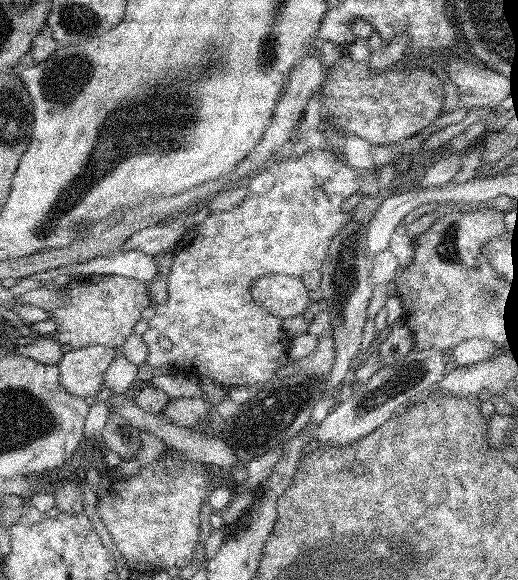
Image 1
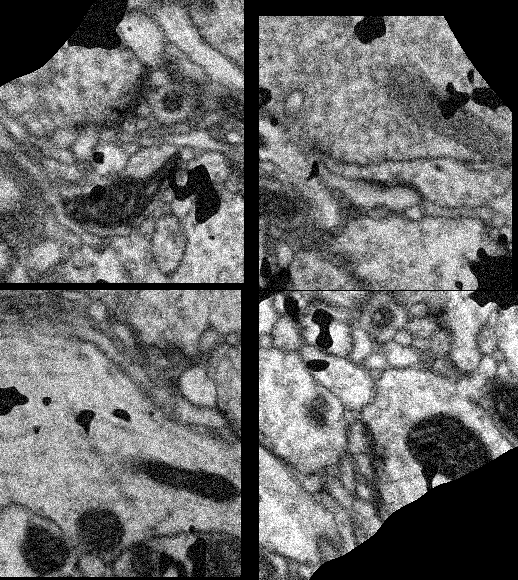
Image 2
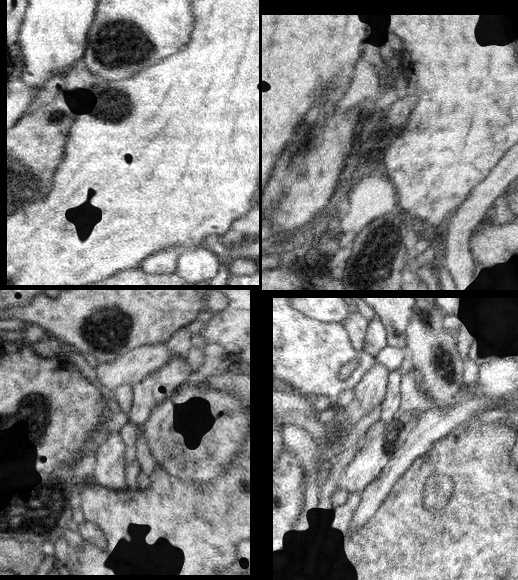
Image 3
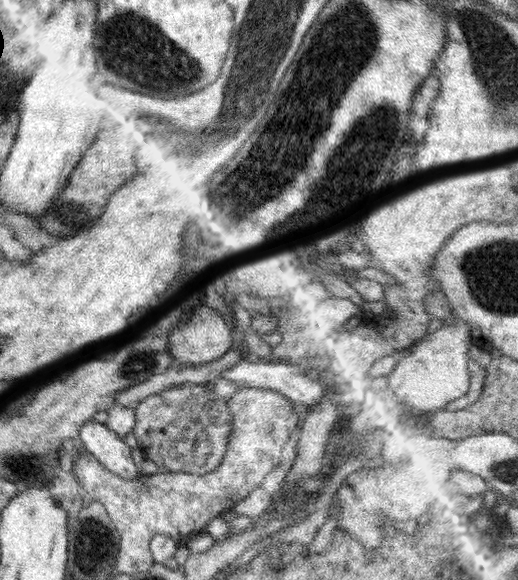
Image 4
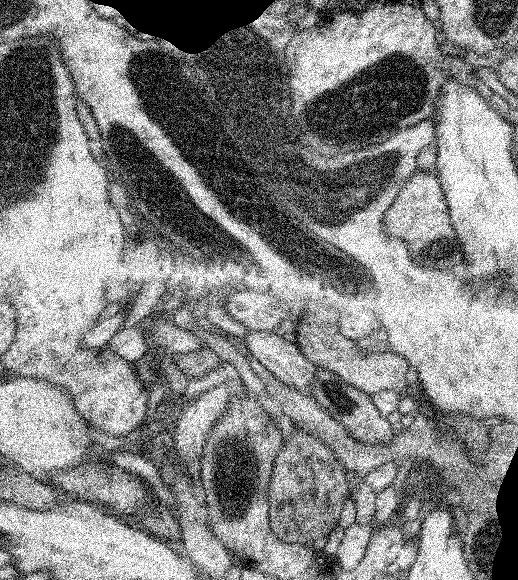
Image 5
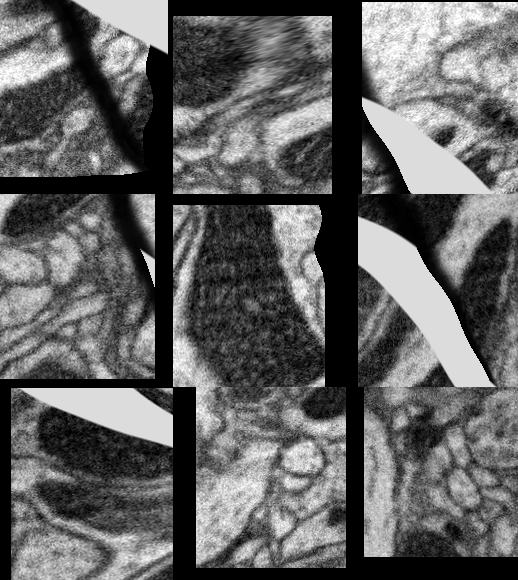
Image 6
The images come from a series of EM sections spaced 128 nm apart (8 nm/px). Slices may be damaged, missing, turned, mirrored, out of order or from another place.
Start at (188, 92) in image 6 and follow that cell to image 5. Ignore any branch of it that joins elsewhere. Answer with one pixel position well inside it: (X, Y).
(236, 473)

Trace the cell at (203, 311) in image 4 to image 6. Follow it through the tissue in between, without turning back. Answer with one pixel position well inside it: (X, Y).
(19, 304)

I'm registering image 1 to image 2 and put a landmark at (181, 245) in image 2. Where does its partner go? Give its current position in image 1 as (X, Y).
(262, 304)

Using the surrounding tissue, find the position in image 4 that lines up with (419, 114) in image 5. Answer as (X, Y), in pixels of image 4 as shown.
(108, 71)

